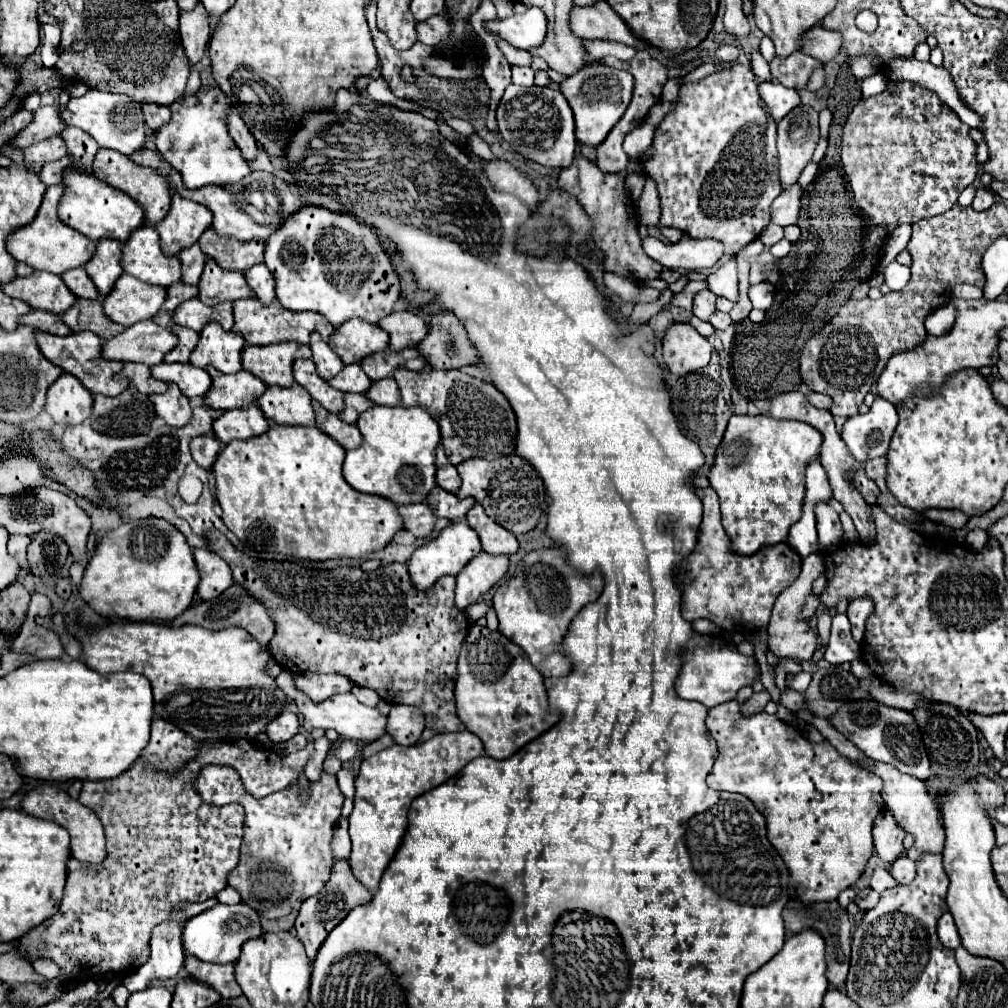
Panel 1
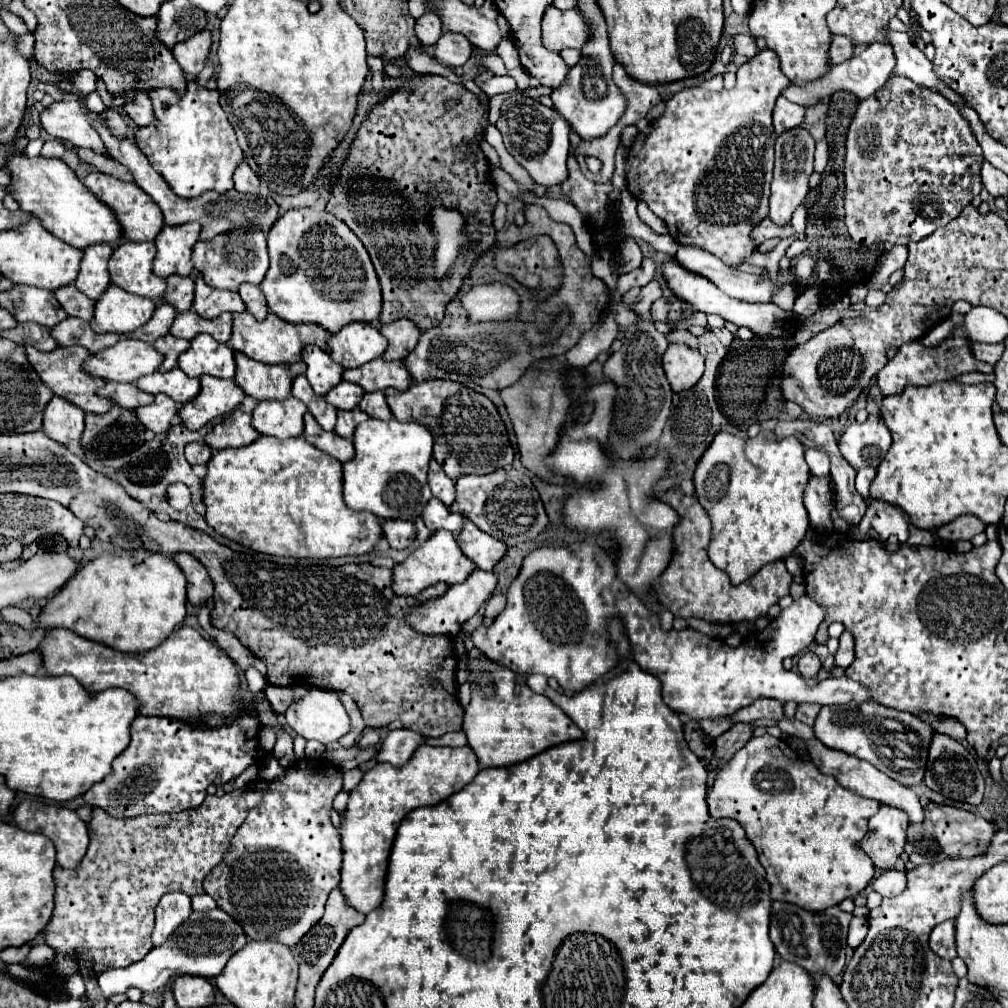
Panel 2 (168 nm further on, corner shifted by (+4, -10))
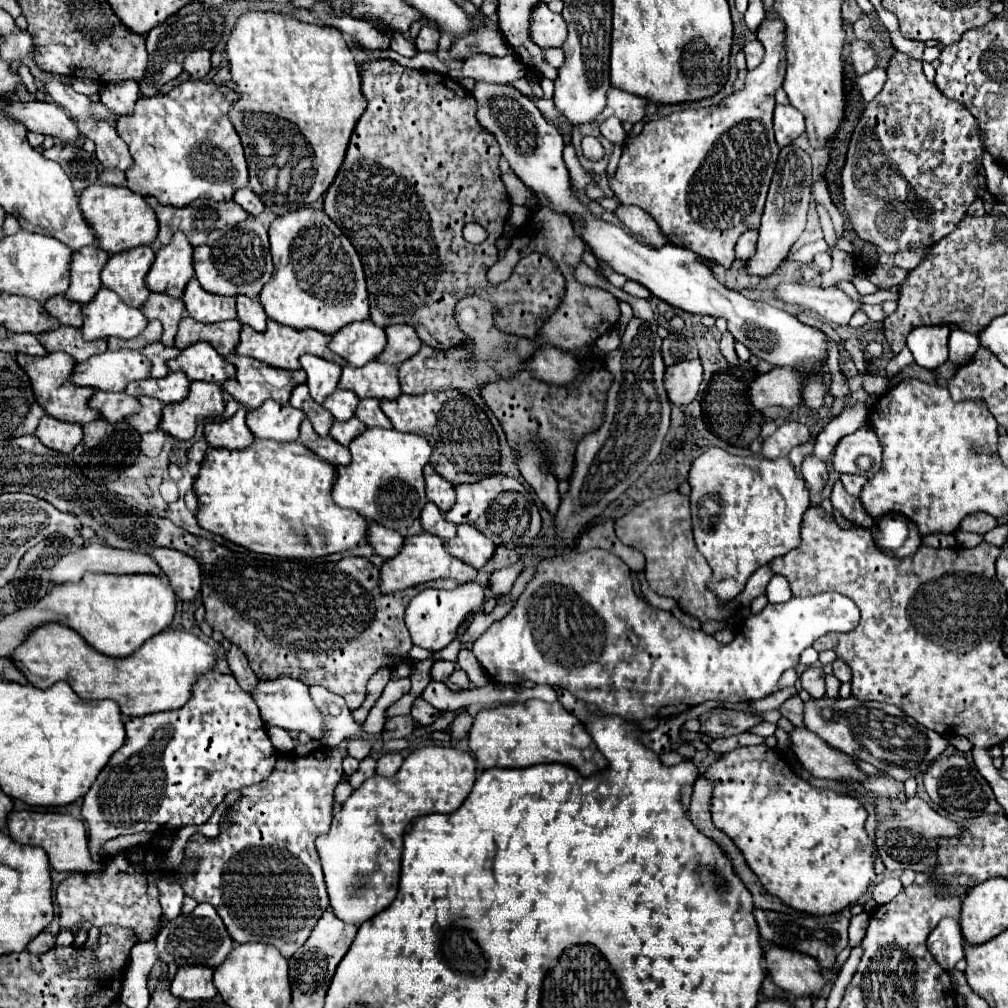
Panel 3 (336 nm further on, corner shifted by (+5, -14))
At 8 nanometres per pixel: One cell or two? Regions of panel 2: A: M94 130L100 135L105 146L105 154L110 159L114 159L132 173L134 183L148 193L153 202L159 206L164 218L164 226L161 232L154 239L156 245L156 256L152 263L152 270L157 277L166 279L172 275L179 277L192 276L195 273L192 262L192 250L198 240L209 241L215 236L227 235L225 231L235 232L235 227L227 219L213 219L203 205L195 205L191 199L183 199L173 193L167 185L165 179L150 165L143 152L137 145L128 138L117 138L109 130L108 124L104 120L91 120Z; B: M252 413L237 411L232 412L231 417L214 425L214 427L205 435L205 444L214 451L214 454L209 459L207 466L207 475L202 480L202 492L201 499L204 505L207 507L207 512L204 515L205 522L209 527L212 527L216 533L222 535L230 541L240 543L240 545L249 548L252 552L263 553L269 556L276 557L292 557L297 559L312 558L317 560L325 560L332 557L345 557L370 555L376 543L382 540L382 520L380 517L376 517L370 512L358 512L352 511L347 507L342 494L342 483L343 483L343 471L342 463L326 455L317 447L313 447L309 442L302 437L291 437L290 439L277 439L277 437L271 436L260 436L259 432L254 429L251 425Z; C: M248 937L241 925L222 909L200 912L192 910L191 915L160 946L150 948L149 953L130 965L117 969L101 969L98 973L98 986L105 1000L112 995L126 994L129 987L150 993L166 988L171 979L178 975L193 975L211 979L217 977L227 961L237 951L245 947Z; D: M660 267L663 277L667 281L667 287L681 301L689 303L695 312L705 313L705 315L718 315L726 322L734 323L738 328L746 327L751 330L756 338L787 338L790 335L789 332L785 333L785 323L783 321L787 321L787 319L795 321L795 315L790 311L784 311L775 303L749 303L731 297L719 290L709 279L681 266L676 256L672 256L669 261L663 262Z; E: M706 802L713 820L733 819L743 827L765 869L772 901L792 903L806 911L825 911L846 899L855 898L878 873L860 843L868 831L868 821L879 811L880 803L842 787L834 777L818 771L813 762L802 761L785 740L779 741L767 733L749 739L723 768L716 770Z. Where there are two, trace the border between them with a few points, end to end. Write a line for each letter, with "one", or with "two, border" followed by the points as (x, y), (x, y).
A: two, border (164, 226), (195, 221), (200, 226), (200, 239)
B: two, border (260, 436), (244, 446), (222, 448), (214, 451)
C: one
D: one
E: one

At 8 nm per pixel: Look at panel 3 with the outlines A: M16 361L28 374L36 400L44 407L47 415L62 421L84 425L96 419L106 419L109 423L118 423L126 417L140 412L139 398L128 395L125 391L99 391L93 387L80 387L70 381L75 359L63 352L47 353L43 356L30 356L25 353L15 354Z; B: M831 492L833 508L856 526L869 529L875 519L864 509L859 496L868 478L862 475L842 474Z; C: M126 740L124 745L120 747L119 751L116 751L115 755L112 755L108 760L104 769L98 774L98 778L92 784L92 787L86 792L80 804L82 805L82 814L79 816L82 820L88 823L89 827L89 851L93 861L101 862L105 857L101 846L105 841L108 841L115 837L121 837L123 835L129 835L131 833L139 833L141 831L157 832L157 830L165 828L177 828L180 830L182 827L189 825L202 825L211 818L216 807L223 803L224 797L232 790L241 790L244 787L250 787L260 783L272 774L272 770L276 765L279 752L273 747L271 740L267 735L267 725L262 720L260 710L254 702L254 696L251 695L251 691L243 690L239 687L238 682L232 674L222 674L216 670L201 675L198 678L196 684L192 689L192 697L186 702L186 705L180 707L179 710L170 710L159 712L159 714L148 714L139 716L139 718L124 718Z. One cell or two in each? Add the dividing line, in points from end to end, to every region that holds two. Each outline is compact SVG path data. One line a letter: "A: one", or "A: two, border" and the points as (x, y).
A: two, border (95, 390), (87, 402), (100, 413), (101, 417)
B: two, border (840, 479), (845, 490), (858, 497)
C: one

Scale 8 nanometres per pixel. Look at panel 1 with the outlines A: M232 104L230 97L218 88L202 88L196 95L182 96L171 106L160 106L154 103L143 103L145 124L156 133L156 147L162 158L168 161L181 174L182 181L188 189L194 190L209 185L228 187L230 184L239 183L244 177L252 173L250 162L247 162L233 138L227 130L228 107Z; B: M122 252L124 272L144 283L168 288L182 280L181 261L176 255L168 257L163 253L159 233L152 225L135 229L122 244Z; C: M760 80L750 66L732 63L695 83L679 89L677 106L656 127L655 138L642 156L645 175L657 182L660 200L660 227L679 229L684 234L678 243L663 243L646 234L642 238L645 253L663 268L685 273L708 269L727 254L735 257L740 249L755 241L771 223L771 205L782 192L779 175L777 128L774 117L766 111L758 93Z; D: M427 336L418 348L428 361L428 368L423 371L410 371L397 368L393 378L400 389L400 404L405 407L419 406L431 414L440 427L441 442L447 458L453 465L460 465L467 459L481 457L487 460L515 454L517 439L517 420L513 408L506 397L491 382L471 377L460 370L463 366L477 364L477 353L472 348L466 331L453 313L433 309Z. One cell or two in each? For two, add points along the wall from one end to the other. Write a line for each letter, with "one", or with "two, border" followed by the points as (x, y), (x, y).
A: two, border (170, 106), (170, 120), (155, 132)
B: one
C: two, border (684, 234), (686, 233), (692, 238), (712, 238), (717, 240), (721, 243), (724, 253)
D: two, border (429, 367), (444, 368), (459, 369)

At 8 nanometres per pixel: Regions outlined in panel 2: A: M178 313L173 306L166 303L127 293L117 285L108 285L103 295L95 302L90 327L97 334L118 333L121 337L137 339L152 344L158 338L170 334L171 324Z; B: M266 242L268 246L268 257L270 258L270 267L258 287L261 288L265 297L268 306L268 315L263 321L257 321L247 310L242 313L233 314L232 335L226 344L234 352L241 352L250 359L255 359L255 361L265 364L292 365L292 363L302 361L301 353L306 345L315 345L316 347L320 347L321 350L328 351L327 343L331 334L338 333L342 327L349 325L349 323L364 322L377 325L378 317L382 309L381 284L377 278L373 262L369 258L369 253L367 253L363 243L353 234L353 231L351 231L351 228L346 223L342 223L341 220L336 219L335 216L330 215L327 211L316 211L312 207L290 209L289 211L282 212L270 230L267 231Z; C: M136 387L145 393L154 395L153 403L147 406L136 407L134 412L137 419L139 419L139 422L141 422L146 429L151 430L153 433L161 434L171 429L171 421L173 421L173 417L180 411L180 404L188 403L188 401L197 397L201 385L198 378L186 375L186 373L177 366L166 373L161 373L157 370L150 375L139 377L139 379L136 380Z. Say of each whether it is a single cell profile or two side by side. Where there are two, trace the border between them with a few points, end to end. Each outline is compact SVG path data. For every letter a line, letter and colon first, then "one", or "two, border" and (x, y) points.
A: two, border (157, 303), (147, 322), (125, 333), (123, 336)
B: two, border (268, 312), (271, 311), (289, 322), (318, 324), (331, 333)
C: two, border (154, 395), (157, 393), (167, 395), (179, 404)

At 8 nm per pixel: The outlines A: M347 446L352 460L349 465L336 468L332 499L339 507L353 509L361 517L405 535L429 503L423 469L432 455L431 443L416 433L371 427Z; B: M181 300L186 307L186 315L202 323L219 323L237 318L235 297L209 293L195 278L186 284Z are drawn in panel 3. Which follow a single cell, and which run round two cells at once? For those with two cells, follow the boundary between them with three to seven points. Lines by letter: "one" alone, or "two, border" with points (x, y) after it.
A: one
B: one

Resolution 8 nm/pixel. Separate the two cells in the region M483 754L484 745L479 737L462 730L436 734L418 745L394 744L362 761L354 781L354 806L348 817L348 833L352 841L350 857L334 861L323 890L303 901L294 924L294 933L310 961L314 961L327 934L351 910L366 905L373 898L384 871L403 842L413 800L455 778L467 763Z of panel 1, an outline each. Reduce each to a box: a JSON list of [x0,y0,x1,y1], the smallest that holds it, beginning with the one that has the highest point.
[[348,730,484,889],[294,860,374,961]]

